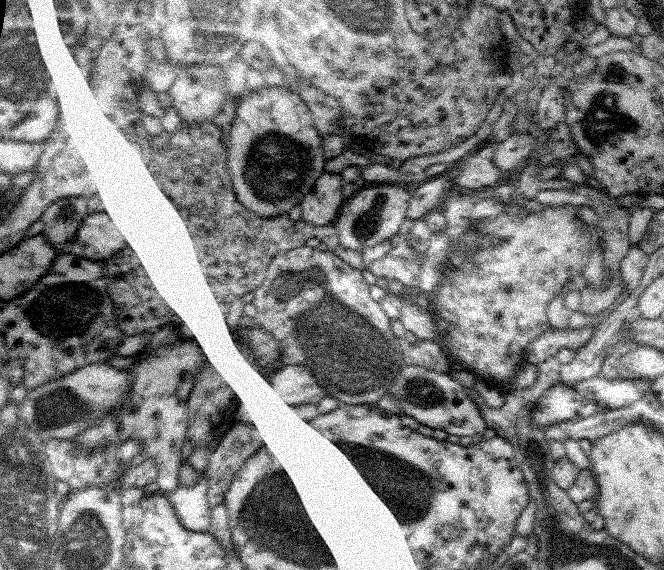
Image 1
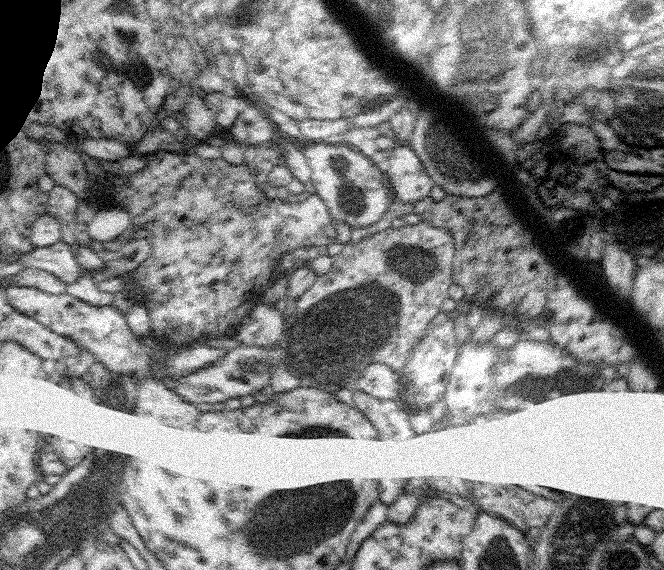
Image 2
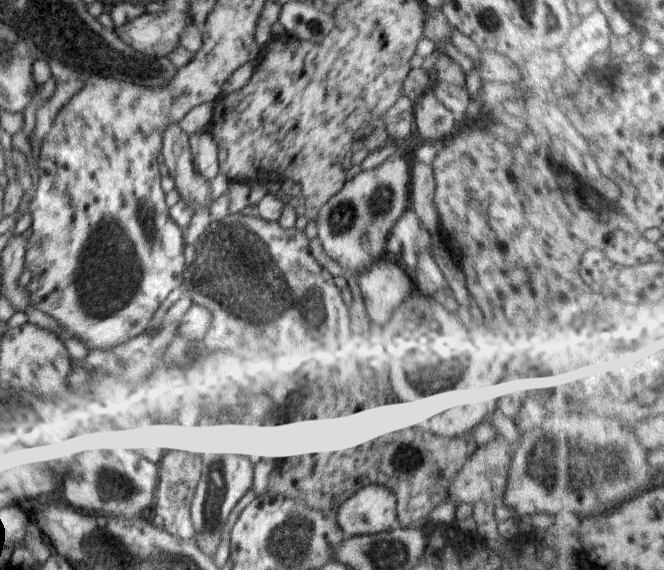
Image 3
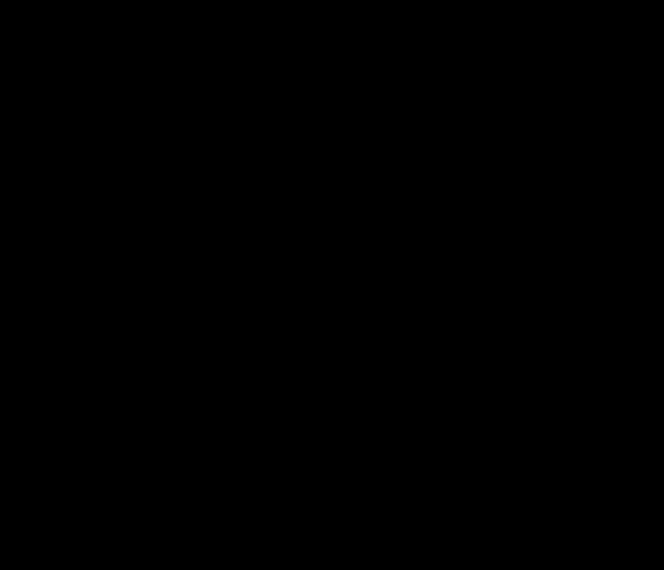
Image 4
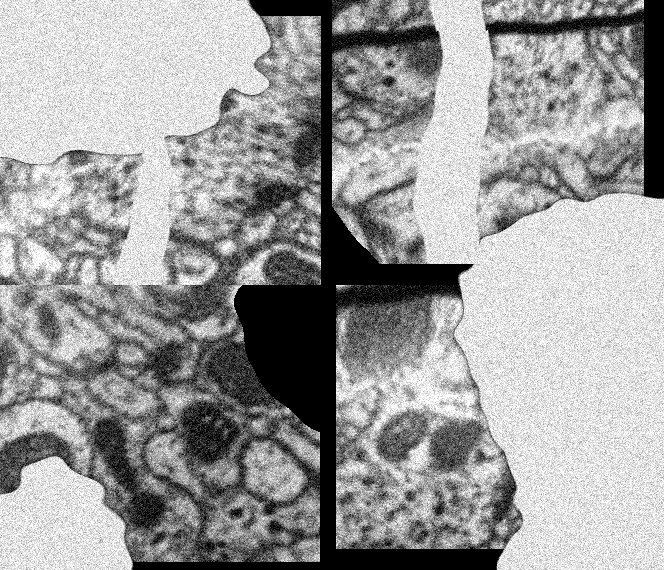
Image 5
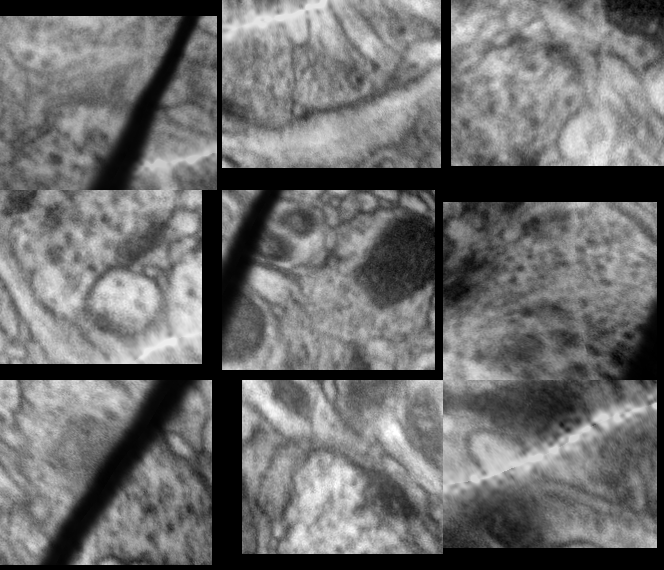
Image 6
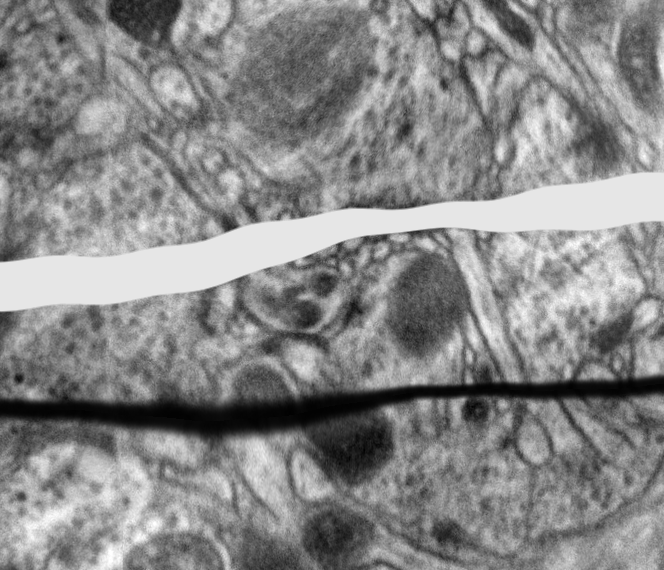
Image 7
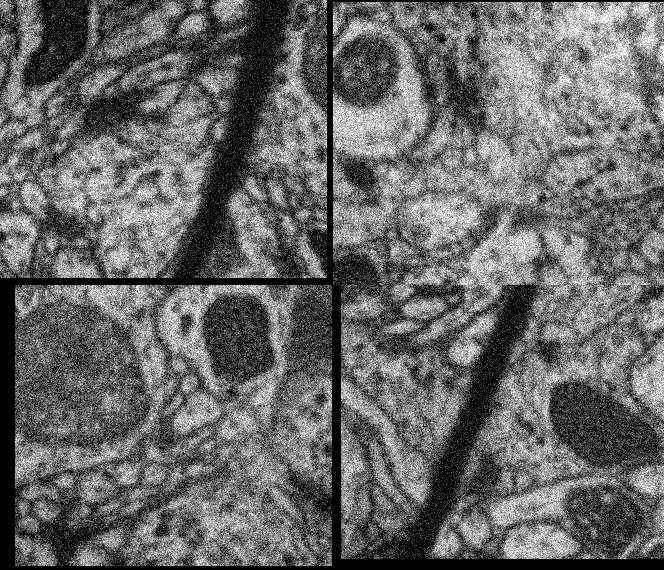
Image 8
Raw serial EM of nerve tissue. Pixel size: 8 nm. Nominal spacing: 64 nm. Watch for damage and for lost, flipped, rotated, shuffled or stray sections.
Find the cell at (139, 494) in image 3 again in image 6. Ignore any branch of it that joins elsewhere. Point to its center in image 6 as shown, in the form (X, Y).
(330, 45)

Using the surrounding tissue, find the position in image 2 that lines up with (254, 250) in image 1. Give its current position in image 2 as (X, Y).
(473, 226)

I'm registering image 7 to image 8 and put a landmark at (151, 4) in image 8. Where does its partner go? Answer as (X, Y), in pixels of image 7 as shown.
(575, 4)

